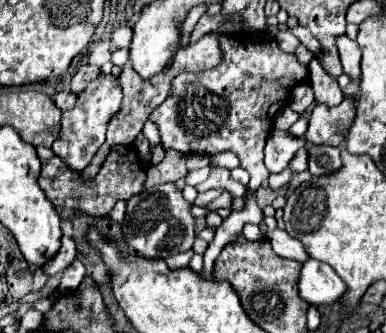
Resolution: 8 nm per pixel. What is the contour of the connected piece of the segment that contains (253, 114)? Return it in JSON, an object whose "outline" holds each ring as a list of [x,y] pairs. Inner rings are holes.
{"outline":[[[222,36],[220,50],[222,50],[220,66],[204,72],[180,72],[172,80],[168,98],[150,116],[150,120],[158,126],[160,144],[164,150],[176,150],[186,156],[188,154],[214,156],[218,152],[230,150],[240,158],[242,162],[240,166],[250,174],[248,190],[252,194],[246,202],[246,208],[242,212],[232,212],[222,222],[222,226],[218,226],[214,240],[204,252],[204,270],[200,274],[204,276],[204,280],[212,280],[214,260],[218,258],[222,246],[228,244],[232,236],[238,236],[246,222],[252,224],[262,222],[262,210],[256,204],[254,192],[270,176],[268,168],[264,166],[264,144],[268,134],[272,132],[278,110],[288,102],[295,83],[308,76],[314,88],[316,104],[334,106],[332,96],[328,98],[328,90],[332,90],[328,86],[328,74],[324,72],[320,62],[314,60],[308,66],[301,64],[293,54],[280,50],[272,36],[258,36],[258,38]]]}

